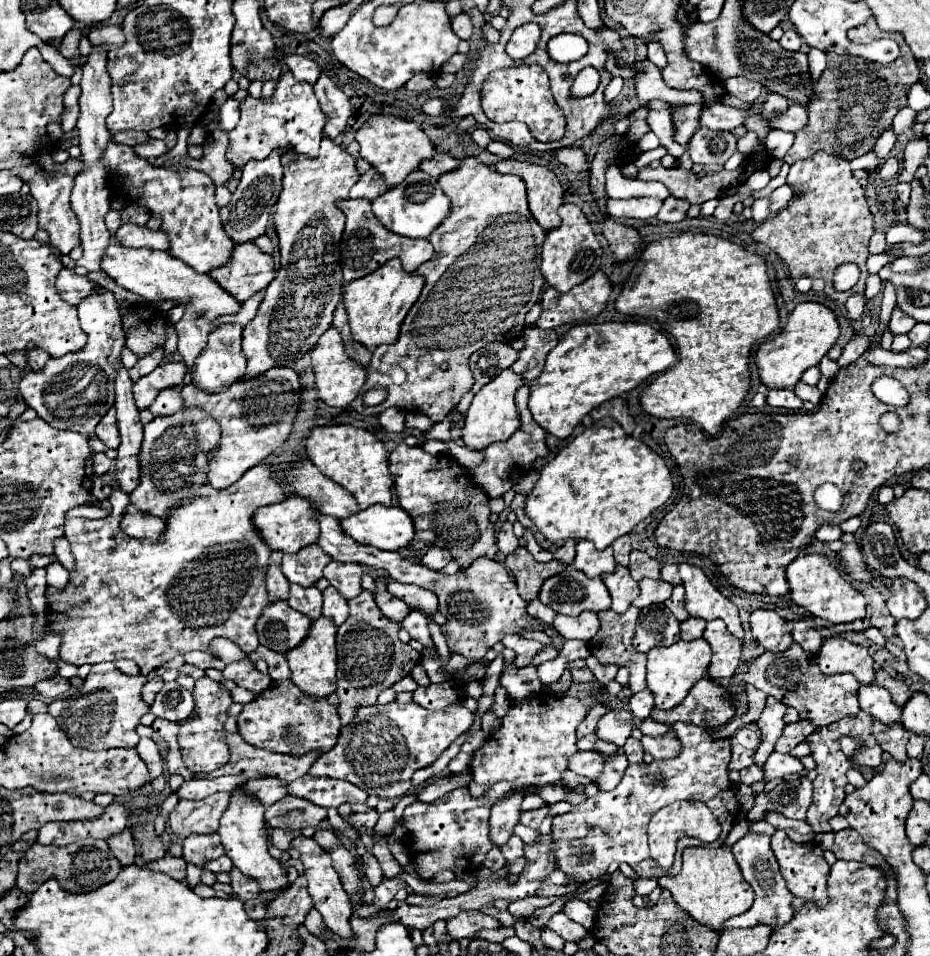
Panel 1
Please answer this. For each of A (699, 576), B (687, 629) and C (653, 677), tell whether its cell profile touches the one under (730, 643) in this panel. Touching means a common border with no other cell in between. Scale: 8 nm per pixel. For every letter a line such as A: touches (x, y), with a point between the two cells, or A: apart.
A: touches (726, 627)
B: touches (704, 628)
C: touches (711, 654)

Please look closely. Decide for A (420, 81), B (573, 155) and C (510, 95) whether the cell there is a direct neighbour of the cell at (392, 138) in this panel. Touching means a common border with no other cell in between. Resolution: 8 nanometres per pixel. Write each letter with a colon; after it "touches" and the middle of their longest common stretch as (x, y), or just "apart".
A: apart
B: apart
C: apart

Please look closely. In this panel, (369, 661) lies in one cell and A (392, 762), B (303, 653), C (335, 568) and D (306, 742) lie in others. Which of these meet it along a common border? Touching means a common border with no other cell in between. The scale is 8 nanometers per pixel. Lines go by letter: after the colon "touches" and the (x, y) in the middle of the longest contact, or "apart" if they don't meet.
A: touches (357, 711)
B: touches (336, 660)
C: touches (355, 595)
D: touches (339, 717)

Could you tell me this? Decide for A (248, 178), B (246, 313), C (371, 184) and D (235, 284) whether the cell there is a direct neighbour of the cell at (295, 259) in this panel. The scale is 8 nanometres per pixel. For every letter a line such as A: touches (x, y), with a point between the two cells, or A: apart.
A: touches (281, 182)
B: touches (257, 309)
C: touches (353, 185)
D: touches (271, 281)

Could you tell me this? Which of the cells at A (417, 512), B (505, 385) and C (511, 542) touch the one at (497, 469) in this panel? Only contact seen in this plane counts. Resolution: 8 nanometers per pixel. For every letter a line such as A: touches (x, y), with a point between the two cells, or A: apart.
A: touches (479, 486)
B: touches (518, 415)
C: apart

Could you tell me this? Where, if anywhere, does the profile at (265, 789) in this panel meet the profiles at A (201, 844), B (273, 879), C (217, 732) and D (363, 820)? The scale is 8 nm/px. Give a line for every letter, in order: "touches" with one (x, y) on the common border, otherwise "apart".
A: apart
B: touches (253, 796)
C: apart
D: apart

